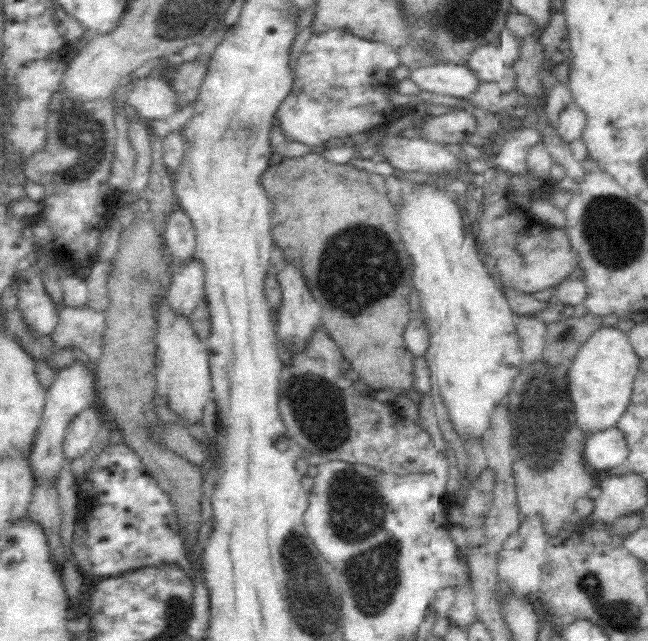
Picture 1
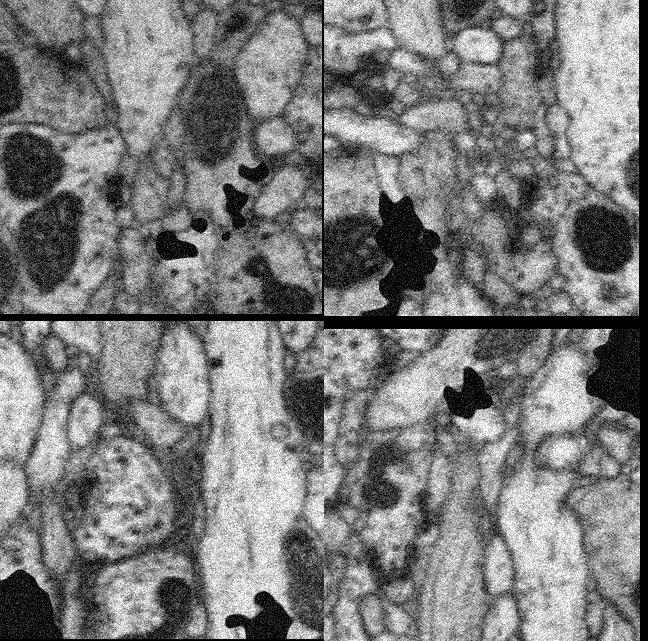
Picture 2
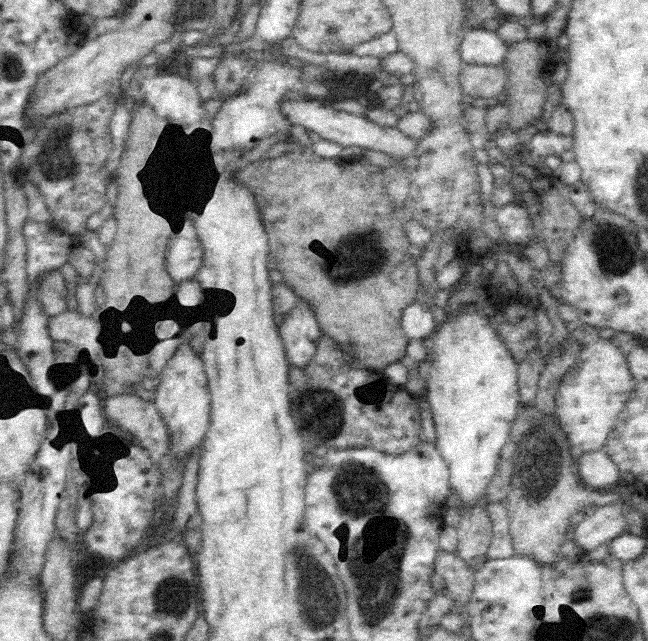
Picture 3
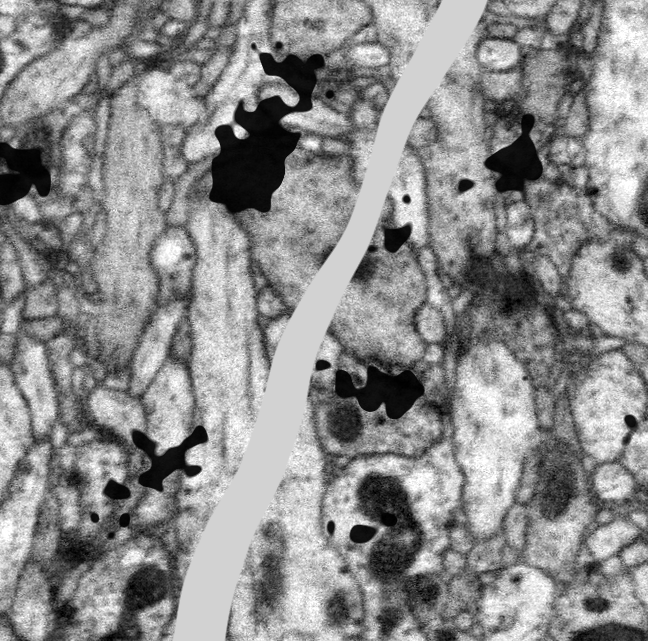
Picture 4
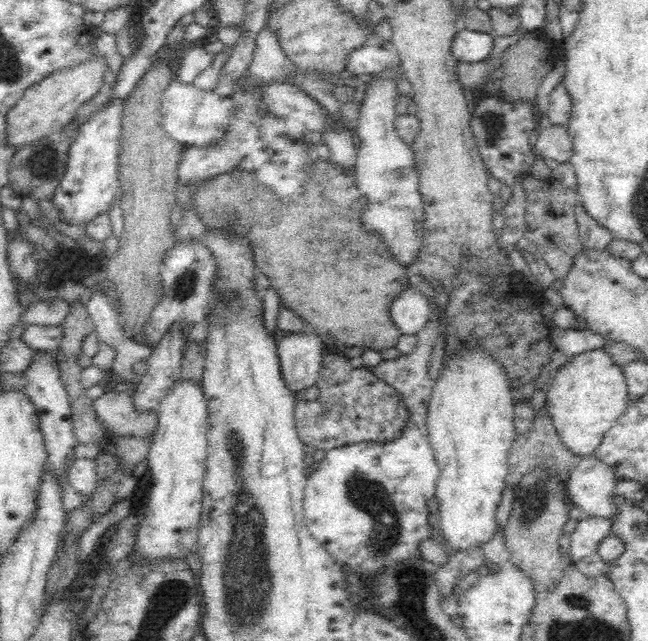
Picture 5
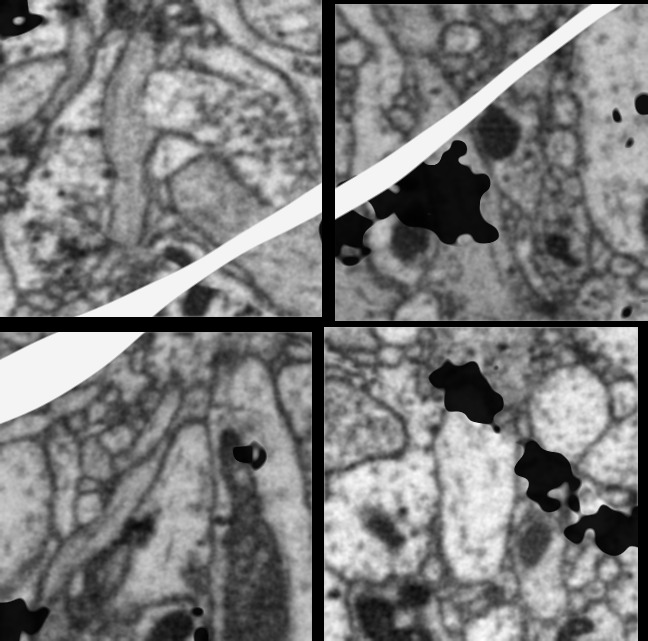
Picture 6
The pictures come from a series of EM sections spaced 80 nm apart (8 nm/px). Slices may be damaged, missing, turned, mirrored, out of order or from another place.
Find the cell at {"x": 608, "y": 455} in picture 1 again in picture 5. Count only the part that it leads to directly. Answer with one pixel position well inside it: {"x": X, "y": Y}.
{"x": 591, "y": 486}

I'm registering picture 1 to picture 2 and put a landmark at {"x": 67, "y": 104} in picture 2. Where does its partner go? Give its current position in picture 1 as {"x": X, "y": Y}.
{"x": 392, "y": 441}

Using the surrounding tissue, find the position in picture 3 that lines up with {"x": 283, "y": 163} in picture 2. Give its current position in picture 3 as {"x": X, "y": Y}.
{"x": 609, "y": 490}

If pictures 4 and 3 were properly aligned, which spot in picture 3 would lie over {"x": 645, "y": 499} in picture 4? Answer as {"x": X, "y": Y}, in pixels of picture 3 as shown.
{"x": 627, "y": 492}

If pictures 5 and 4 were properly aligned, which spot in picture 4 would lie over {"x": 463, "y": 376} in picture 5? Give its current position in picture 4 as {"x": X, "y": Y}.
{"x": 484, "y": 384}

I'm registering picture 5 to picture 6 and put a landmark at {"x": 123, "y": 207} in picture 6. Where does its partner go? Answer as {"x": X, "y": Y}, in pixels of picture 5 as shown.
{"x": 142, "y": 226}

